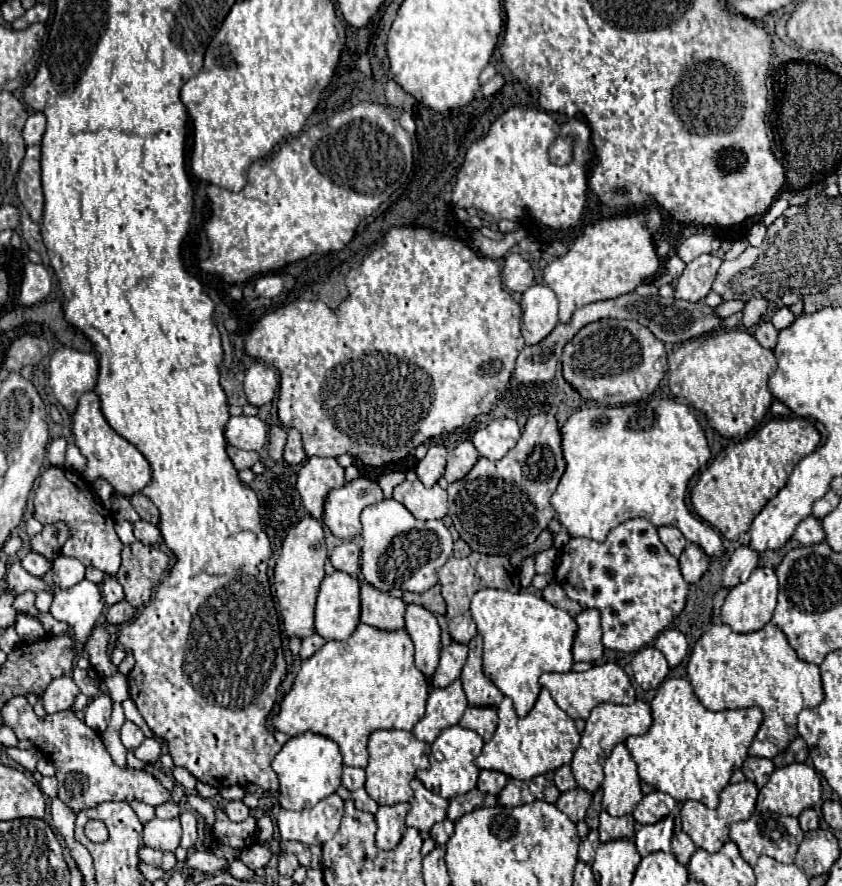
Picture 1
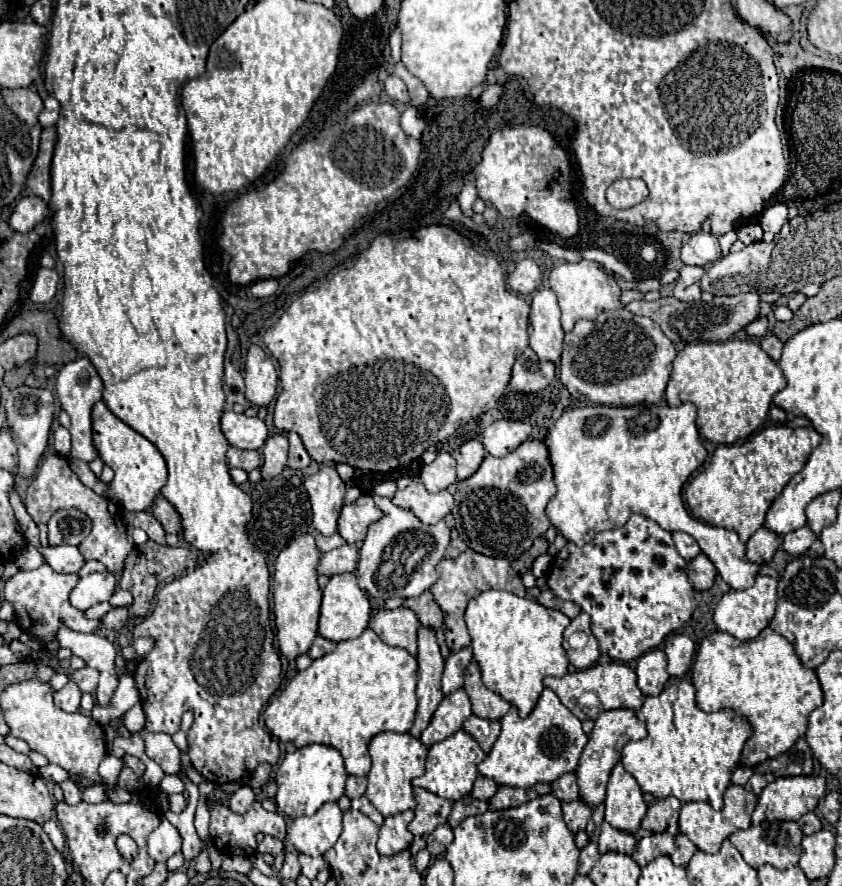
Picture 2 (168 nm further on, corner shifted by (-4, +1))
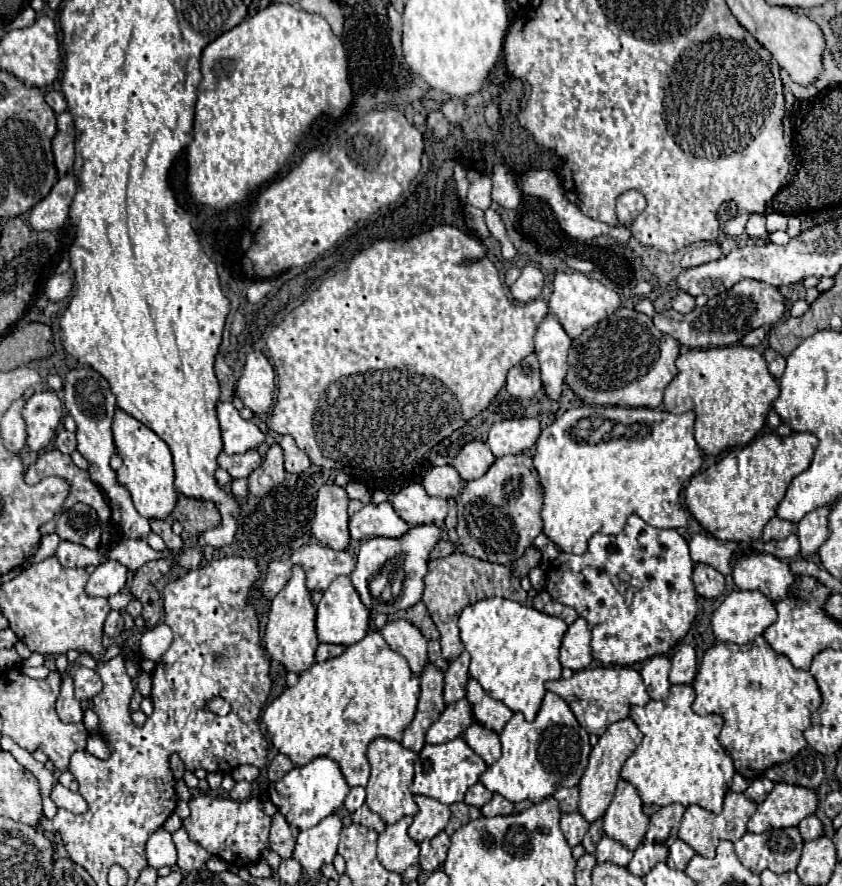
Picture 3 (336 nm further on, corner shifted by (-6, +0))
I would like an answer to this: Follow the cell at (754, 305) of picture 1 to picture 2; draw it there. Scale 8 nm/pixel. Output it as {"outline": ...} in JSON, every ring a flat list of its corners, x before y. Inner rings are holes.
{"outline":[[759,316,757,320,753,320,747,328,747,334,753,336,753,338,763,338,767,334,767,318,765,316]]}

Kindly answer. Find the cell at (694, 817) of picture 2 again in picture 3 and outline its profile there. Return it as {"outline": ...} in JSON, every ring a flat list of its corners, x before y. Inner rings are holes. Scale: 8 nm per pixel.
{"outline":[[729,791,725,795,723,811,719,815,713,815,713,813,709,813,707,809,703,809,699,805,687,807,687,811,685,811,685,815,681,819,677,837,683,839,687,845,691,845,695,853,711,859,711,857,715,857,715,847,717,847,719,839,727,839,727,841,735,843,737,839,741,839,747,833,745,825,747,825,749,817,755,813,755,809,757,809,757,805,751,799,747,799,743,793]]}

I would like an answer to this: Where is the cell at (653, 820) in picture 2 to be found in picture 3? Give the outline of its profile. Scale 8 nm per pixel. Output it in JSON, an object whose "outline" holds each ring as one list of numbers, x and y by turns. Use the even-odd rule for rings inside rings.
{"outline":[[665,805,665,807,661,807,653,817,651,817,651,825,649,825,649,831,647,831,647,841,657,841,657,843,661,843,661,841,665,841,667,837,669,837,669,833,671,833,671,829,675,827,675,825,679,825,679,821,681,821,681,817,683,817,683,813,685,813,685,807,683,805]]}

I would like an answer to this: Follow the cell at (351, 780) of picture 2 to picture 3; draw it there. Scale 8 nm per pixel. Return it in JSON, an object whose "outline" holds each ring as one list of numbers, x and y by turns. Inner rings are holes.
{"outline":[[353,787,353,789,349,791,347,799,345,799,345,809,347,809,349,813,353,813,355,809,359,809,359,807,363,805,363,801,365,801,365,789,363,789,363,787]]}

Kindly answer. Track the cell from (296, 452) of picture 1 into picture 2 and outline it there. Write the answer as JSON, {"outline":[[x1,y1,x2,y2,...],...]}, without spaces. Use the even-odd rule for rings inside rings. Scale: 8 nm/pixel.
{"outline":[[289,432,287,438,289,438,289,462,287,462,287,466,293,468,293,470,307,468,311,464,311,456,307,454,299,434,297,432]]}

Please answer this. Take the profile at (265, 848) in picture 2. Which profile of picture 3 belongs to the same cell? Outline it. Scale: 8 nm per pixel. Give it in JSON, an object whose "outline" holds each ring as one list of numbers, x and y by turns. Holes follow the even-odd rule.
{"outline":[[279,811,271,819,273,819,273,825,271,825,271,835,269,835,269,841,271,841,269,845,275,853,279,853,281,859,287,859,293,853,295,839,291,835,291,829,289,829,285,817]]}

